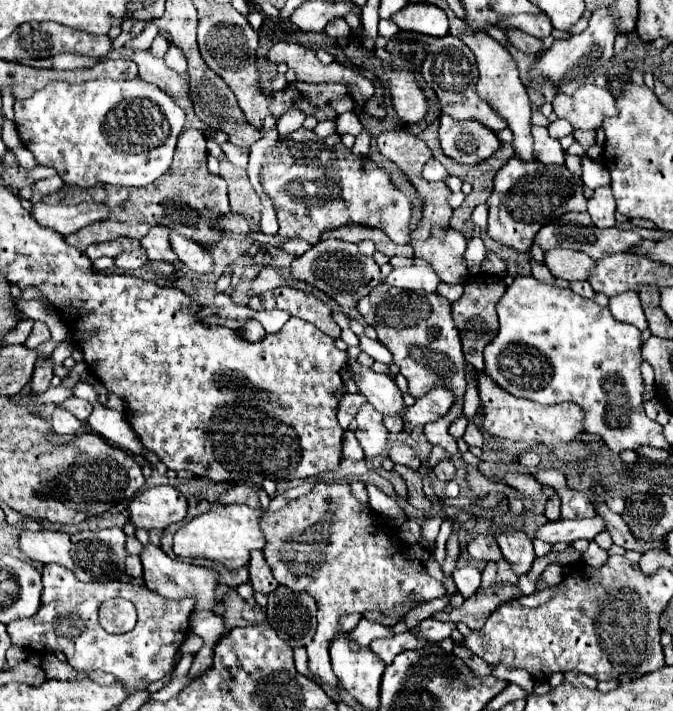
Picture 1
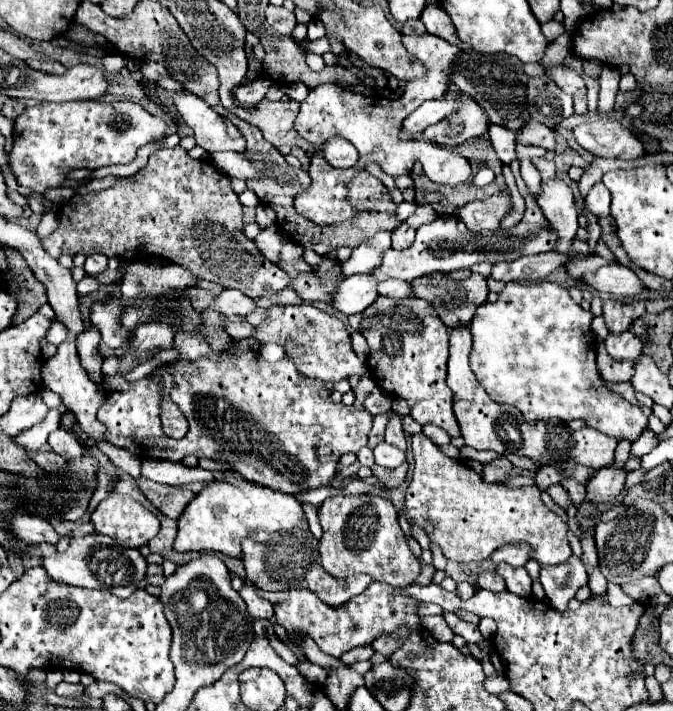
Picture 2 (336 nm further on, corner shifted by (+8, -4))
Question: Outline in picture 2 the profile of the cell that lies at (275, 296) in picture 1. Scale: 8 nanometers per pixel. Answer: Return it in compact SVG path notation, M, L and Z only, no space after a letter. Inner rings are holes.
M286 305L286 307L270 307L268 309L268 319L256 327L254 339L260 343L278 343L284 347L286 355L292 357L294 365L298 367L300 373L312 379L320 381L342 381L348 379L350 375L366 375L368 367L366 361L358 359L352 343L350 343L350 333L346 331L344 323L338 317L332 317L314 305Z

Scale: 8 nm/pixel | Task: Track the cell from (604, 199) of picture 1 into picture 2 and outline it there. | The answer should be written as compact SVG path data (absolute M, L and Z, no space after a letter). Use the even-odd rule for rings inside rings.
M598 181L588 197L586 197L586 209L590 209L596 217L608 217L610 215L610 193L602 181Z

